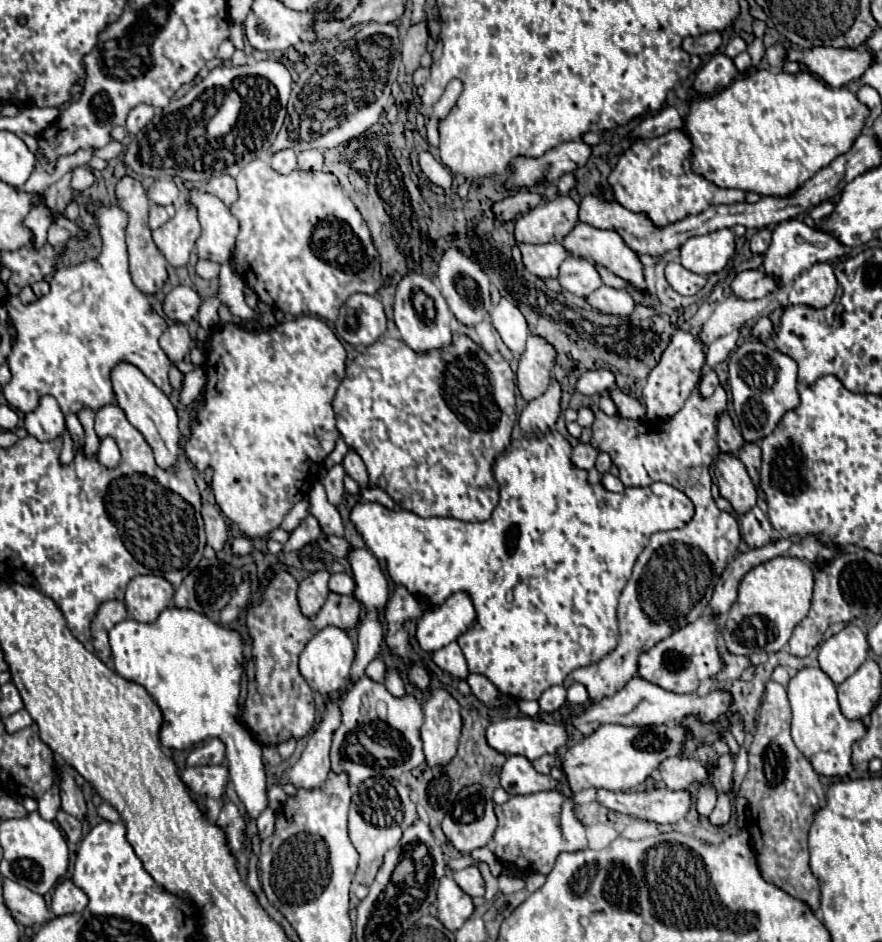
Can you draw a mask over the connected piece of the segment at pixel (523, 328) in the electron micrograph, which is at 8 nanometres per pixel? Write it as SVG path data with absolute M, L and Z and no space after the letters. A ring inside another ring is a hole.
M502 299L490 313L492 317L492 323L496 327L496 331L500 333L502 341L506 343L506 347L512 351L512 353L518 353L522 355L524 353L524 345L526 345L526 339L530 335L530 329L528 329L528 323L524 319L524 315L520 313L520 309Z

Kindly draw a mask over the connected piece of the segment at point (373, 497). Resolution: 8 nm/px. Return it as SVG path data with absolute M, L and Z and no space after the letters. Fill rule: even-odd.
M362 489L362 499L364 499L364 501L380 503L380 505L384 505L386 509L388 509L388 507L390 507L390 509L396 507L396 503L392 501L392 497L390 497L386 491L382 491L382 489Z

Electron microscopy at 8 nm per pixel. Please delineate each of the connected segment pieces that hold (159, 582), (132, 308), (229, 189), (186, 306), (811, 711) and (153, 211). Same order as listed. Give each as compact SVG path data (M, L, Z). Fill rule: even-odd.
M138 575L128 583L126 609L128 617L140 623L152 623L164 611L174 595L174 587L156 575Z
M90 201L86 209L96 219L96 227L102 235L100 257L96 261L86 261L80 265L56 269L54 277L50 279L50 293L30 305L24 305L18 295L10 295L6 301L8 313L12 313L12 325L16 329L16 343L8 357L12 379L2 387L2 395L8 401L8 405L20 409L22 413L30 413L32 409L36 409L36 403L40 401L42 395L52 395L58 401L64 415L68 415L70 411L76 413L84 405L98 411L108 403L116 403L110 387L110 371L120 361L136 365L156 387L160 387L168 395L172 393L172 387L168 383L168 369L172 367L172 361L158 345L160 335L166 331L166 321L152 309L150 299L142 291L138 291L128 271L128 255L124 243L124 229L128 223L128 215L122 209L116 209L114 203L102 205ZM76 291L82 293L80 303L70 301L70 295Z
M222 175L222 177L212 177L206 187L208 193L216 195L224 205L232 205L238 199L238 189L236 189L236 181L230 175Z
M174 287L164 299L164 313L168 319L178 323L188 323L196 317L200 309L200 295L190 287Z
M804 667L788 681L788 699L792 707L792 739L800 753L812 763L814 771L828 777L844 777L852 771L852 743L866 735L862 721L850 721L840 713L836 685L820 667Z
M150 205L150 229L158 229L160 225L164 225L168 221L168 213L164 207L160 205Z

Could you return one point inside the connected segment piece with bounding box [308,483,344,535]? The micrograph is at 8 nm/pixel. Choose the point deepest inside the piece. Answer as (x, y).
(328, 517)

